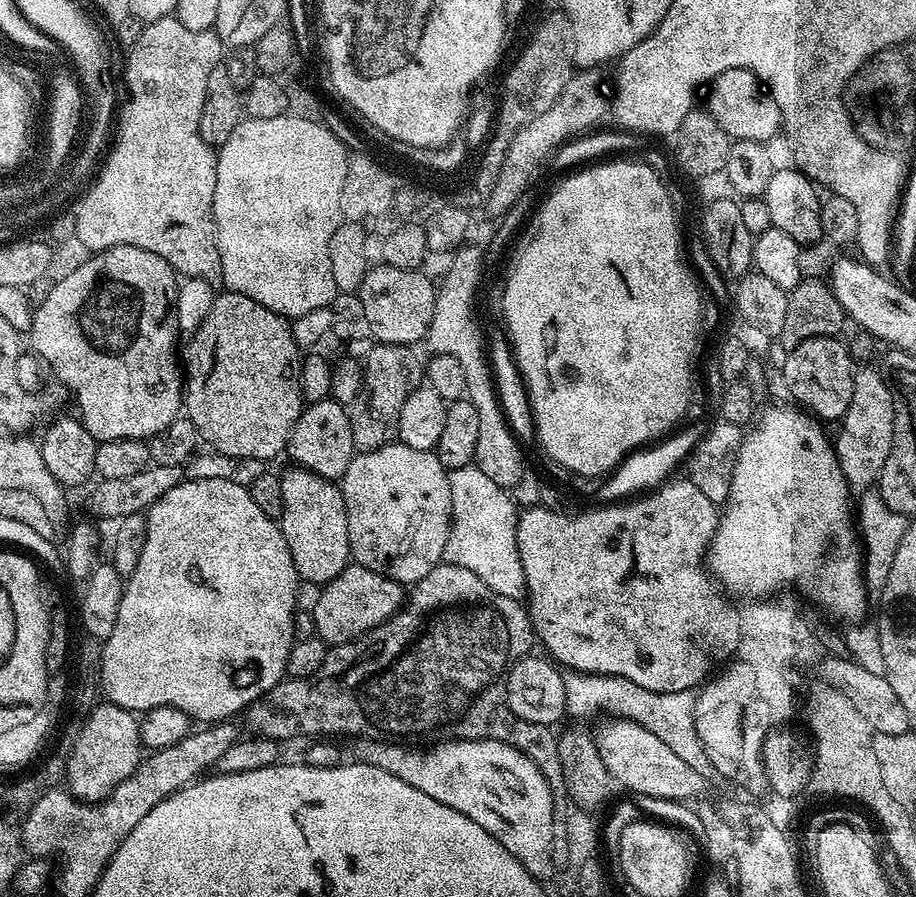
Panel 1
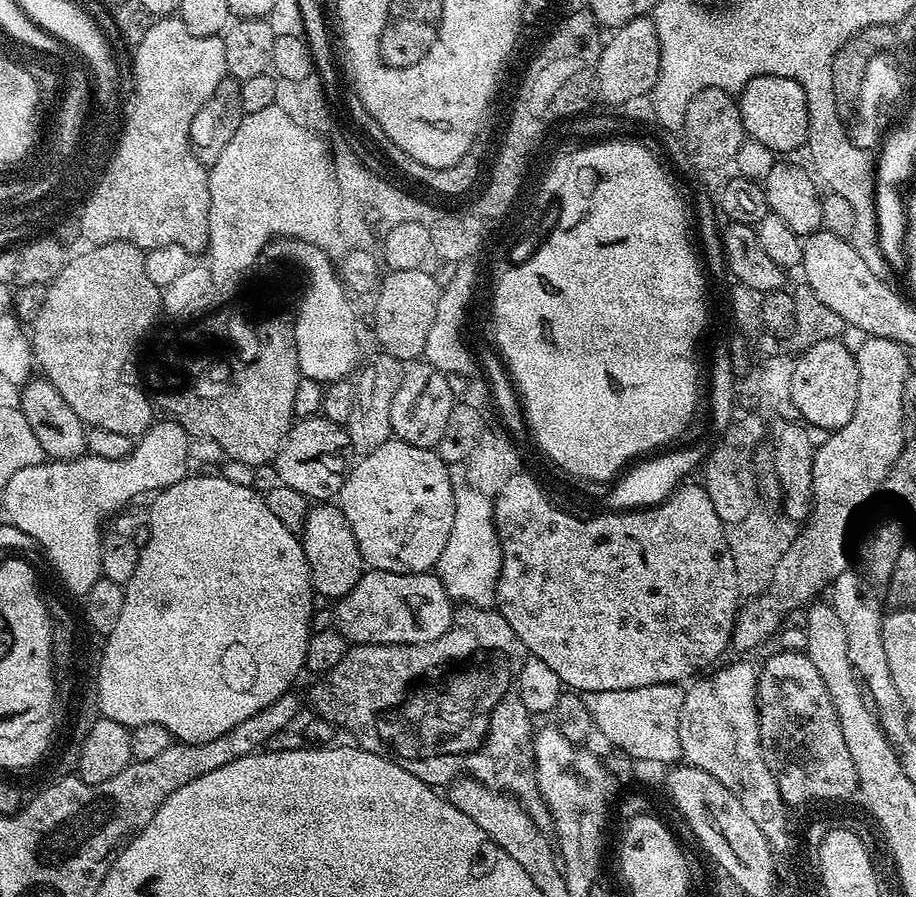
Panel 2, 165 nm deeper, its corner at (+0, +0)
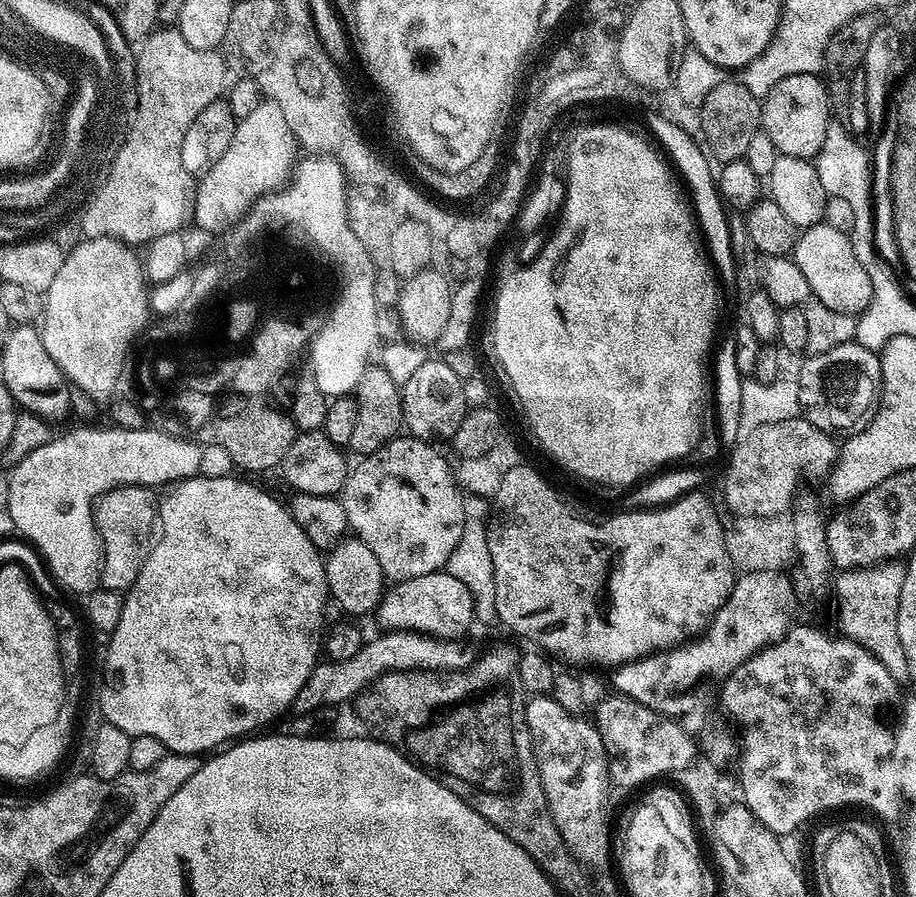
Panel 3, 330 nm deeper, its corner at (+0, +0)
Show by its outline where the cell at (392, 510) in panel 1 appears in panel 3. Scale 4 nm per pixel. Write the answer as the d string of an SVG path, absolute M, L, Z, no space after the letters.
M409 434L397 435L396 439L374 454L357 459L357 464L351 465L344 478L344 486L338 493L339 502L346 510L349 529L355 539L370 546L389 581L422 578L422 574L441 571L447 565L450 554L454 554L458 538L462 538L466 523L464 500L460 497L462 488L453 469L448 469L443 454L436 448L439 447L427 440L418 440Z

